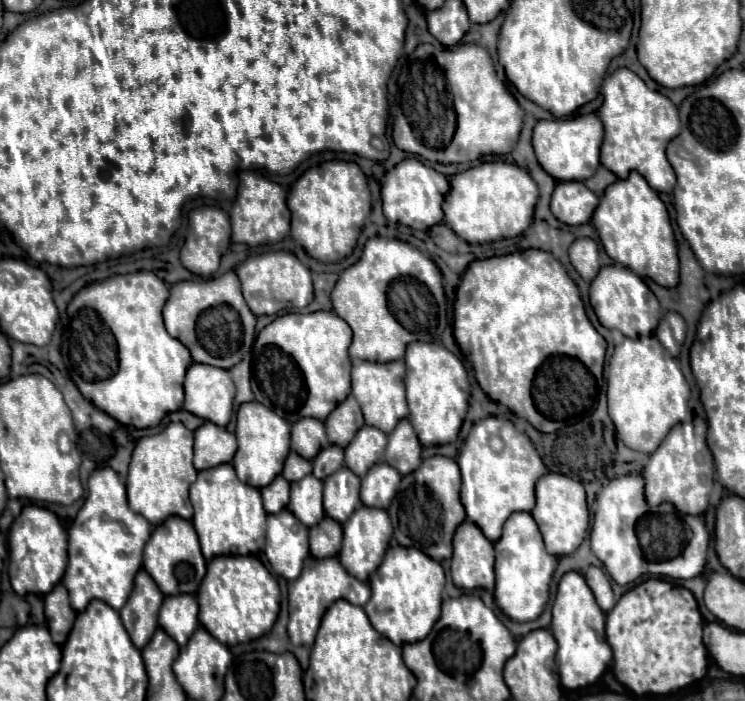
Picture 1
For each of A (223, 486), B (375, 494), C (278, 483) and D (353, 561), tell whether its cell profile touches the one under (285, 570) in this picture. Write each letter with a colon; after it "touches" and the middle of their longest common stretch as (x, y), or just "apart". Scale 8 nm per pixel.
A: touches (265, 534)
B: apart
C: touches (276, 512)
D: apart

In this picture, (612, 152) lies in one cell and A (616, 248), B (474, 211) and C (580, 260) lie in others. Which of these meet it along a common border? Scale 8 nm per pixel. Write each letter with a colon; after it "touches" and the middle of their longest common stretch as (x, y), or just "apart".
A: touches (643, 177)
B: apart
C: apart

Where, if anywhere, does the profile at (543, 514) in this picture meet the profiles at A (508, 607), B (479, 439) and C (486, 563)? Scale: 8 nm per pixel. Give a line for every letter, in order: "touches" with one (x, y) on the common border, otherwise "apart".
A: touches (542, 536)
B: touches (534, 490)
C: apart

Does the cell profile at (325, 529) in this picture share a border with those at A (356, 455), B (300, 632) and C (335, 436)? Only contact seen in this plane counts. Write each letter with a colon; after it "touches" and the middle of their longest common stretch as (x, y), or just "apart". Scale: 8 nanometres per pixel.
A: apart
B: touches (322, 556)
C: apart

